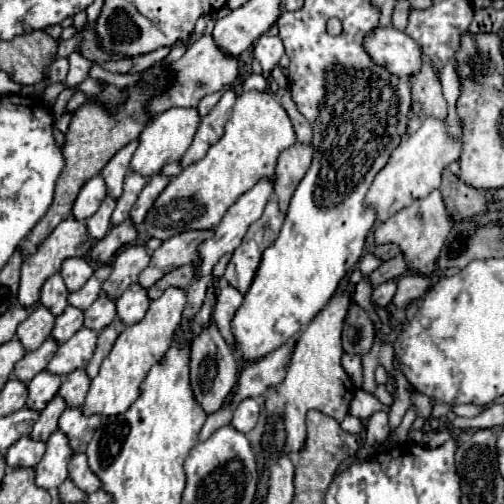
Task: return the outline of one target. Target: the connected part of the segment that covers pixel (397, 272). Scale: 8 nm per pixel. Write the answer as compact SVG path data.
M397 255L395 259L383 263L377 271L373 271L369 275L369 281L371 281L371 287L379 287L381 283L391 281L395 277L401 277L403 273L407 273L407 267L405 267L405 261L403 261L403 255Z

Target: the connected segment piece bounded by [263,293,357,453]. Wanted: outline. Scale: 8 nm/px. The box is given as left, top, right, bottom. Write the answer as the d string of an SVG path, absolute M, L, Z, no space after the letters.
M341 293L335 295L329 305L307 325L307 329L297 339L297 347L293 351L293 363L289 365L289 371L285 379L267 393L265 399L265 427L269 425L269 419L281 411L285 415L285 429L289 435L289 453L297 453L301 449L301 443L305 443L305 415L309 409L321 411L323 415L333 417L335 421L343 421L343 417L349 413L349 403L355 397L357 387L341 367L341 329L343 329L343 317L349 307L349 295Z

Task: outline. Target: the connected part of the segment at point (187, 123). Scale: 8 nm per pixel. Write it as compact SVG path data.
M167 109L163 111L159 117L155 117L139 135L139 147L133 153L131 159L131 171L143 175L143 177L153 177L161 171L163 165L179 161L181 155L187 151L191 139L193 139L193 131L197 131L197 123L201 121L197 109Z

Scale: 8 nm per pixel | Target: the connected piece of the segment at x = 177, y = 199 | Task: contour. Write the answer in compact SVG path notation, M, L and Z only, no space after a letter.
M243 91L237 97L231 119L225 123L225 131L223 131L221 139L207 151L207 155L201 161L185 167L177 177L173 177L169 181L169 185L165 187L165 191L157 197L157 201L153 203L153 207L149 209L147 217L143 221L145 231L157 239L169 239L181 231L179 225L183 221L185 221L185 231L189 231L189 229L215 229L217 223L223 219L225 211L237 201L239 195L249 191L261 179L275 181L275 165L277 165L279 153L289 149L295 143L297 143L297 137L295 137L291 119L279 101L271 93Z

